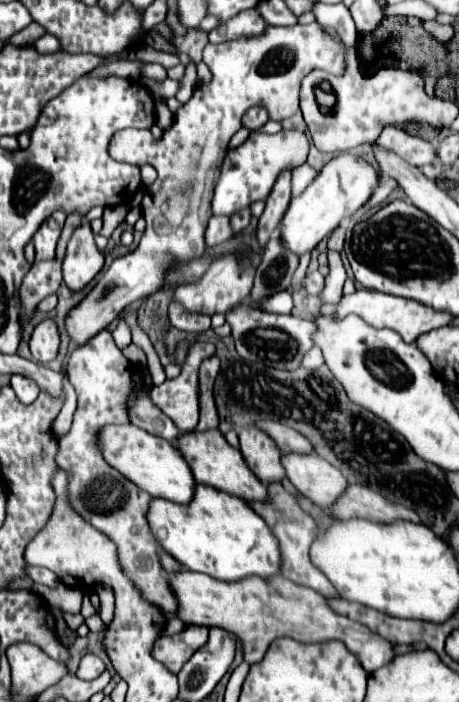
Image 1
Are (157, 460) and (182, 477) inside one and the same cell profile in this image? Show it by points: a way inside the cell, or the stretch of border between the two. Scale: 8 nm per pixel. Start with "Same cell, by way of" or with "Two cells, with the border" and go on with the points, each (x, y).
Same cell, by way of (169, 464)

